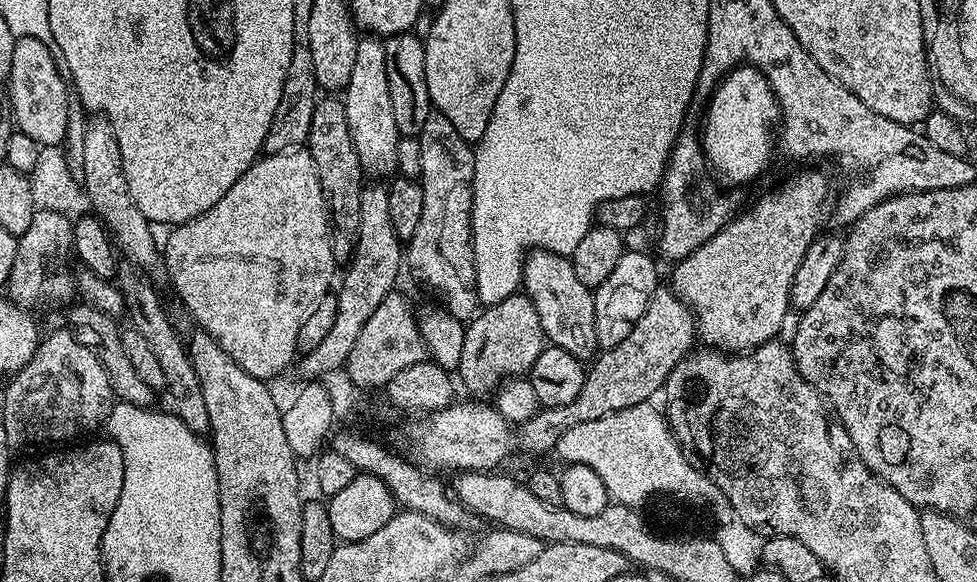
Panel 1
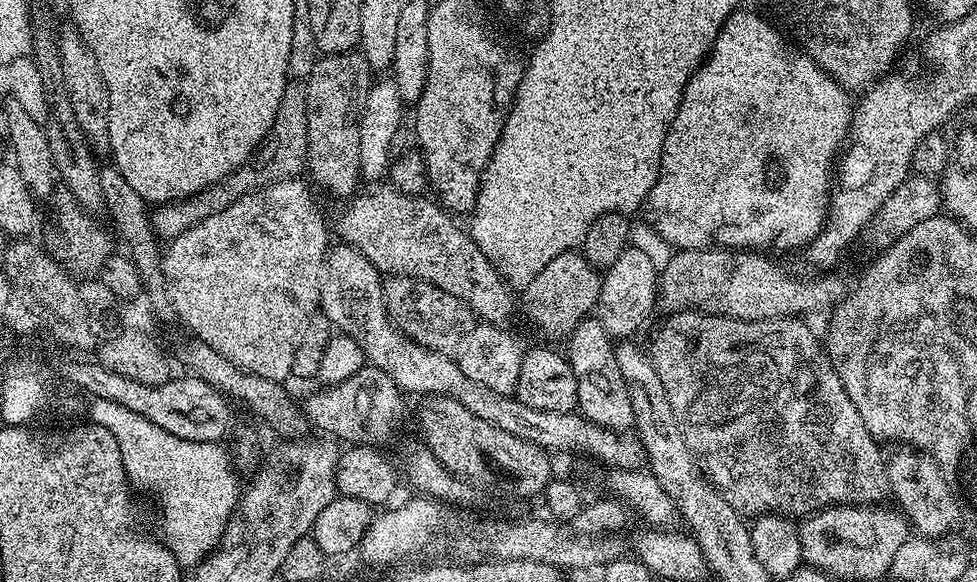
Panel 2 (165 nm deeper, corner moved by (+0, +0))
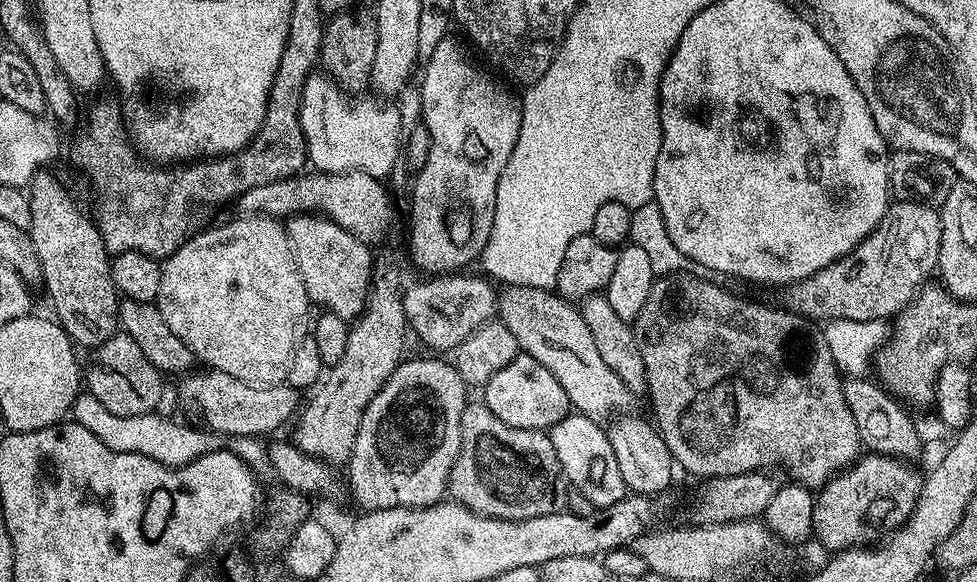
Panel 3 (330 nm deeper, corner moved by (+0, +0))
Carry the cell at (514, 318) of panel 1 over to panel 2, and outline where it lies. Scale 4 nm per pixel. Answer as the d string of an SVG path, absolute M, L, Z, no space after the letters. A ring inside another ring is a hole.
M573 250L558 254L554 262L546 262L542 270L530 281L523 285L518 296L518 308L524 316L544 336L567 337L578 322L589 319L593 315L600 282L602 279L601 269L586 259L583 251Z

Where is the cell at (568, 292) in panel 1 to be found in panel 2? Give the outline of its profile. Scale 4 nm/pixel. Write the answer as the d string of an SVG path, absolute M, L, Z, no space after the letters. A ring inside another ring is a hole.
M589 318L578 322L572 332L566 337L568 349L566 355L570 366L574 370L574 378L578 382L578 411L590 422L594 422L599 428L610 428L613 432L623 433L634 425L634 410L630 406L630 394L626 390L626 381L622 378L622 370L618 367L616 357L616 344L608 331L600 325L599 320Z

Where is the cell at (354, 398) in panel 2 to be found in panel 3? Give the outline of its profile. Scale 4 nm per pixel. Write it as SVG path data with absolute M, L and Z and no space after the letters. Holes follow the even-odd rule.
M211 370L200 371L204 372L193 371L181 379L185 380L180 384L180 396L190 411L200 415L199 423L207 431L216 432L220 436L267 437L267 432L282 427L288 419L291 421L301 407L301 393L290 387L287 382L261 386L230 378L230 374Z

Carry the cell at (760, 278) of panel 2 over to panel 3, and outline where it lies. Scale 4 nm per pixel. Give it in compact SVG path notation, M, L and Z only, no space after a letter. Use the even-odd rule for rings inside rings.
M896 200L889 203L880 225L852 252L840 260L818 270L810 278L798 281L787 289L787 307L798 316L807 316L813 322L827 322L832 319L850 319L859 322L878 320L891 321L916 297L917 292L929 283L928 275L937 271L942 246L942 222L939 211L933 205Z

